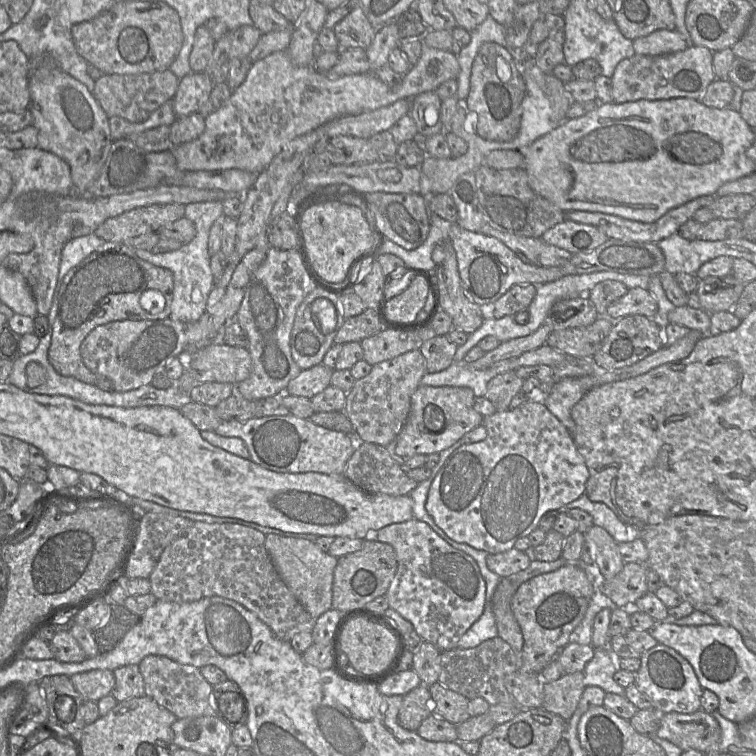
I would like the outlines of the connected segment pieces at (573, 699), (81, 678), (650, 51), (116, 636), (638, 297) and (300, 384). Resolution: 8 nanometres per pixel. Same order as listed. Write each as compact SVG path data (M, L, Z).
M583 672L564 674L555 681L544 683L542 708L568 721L575 712L585 687Z
M95 669L76 673L70 676L70 680L84 701L97 702L110 695L115 686L115 677L110 670Z
M657 30L633 40L635 54L660 56L683 51L687 43L677 30Z
M110 605L110 616L106 624L92 631L99 652L111 651L139 620L139 615L130 612L123 605Z
M635 287L608 306L607 317L613 321L629 315L657 318L657 312L657 302L648 289Z
M322 363L302 370L298 376L289 381L285 393L311 399L331 385L332 372L333 369Z

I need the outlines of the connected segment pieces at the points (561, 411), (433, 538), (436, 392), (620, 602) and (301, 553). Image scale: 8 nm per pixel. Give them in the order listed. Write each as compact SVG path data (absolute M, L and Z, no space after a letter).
M592 375L564 377L556 380L550 387L547 388L547 392L544 392L543 404L571 434L574 430L574 421L571 416L571 411L576 403L592 388L594 388L594 377Z
M415 518L385 526L374 533L374 538L390 544L396 552L397 571L385 594L389 607L408 620L423 641L432 643L441 652L457 648L461 637L480 618L487 604L486 582L475 559L452 547L427 523Z
M420 385L411 396L407 420L396 437L395 453L405 460L417 454L439 453L483 423L484 417L475 411L476 396L467 387L430 387Z
M626 563L613 578L601 583L601 592L618 608L633 609L634 603L648 592L647 567L639 563Z
M276 534L266 535L265 548L282 581L314 619L332 608L333 577L338 558L323 552L309 540Z

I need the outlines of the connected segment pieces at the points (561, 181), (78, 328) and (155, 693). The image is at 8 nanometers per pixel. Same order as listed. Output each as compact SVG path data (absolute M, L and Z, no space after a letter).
M672 98L666 100L636 100L624 103L600 104L586 115L569 119L559 127L539 138L528 147L520 150L524 158L524 169L532 190L547 199L564 212L584 211L603 213L627 220L651 223L661 218L669 210L681 206L701 196L715 195L718 188L726 182L755 173L755 163L746 152L755 139L754 129L742 118L739 111L730 107L717 109L708 107L691 98Z
M107 242L92 252L78 265L58 279L52 306L47 315L51 329L51 344L48 350L49 363L62 376L93 385L103 391L113 391L112 382L96 375L83 363L80 347L87 335L96 327L120 320L160 320L170 316L173 300L174 278L170 270L155 266L140 258L135 249L123 242Z
M160 655L144 657L138 667L143 676L145 695L154 699L177 718L216 716L210 704L213 685L202 676L198 668Z

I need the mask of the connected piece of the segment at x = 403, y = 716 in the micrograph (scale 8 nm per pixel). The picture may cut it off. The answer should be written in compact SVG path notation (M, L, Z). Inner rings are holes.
M421 684L403 696L398 723L404 729L416 732L422 722L432 714L429 686Z

